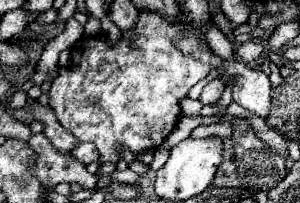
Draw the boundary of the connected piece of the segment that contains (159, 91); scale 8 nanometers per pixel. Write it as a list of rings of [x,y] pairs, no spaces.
[[[140,17],[138,25],[124,33],[118,45],[110,45],[104,37],[82,37],[72,47],[72,65],[62,67],[60,75],[52,81],[48,99],[56,119],[78,141],[94,143],[100,151],[102,163],[120,161],[116,151],[118,145],[130,147],[132,153],[158,149],[180,121],[180,99],[188,95],[192,85],[210,73],[208,65],[200,65],[194,57],[184,57],[172,49],[172,33],[176,33],[176,29],[170,27],[172,25],[168,25],[168,21],[160,21],[160,17]]]

